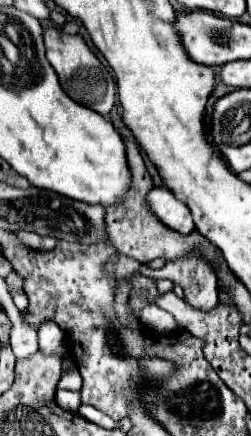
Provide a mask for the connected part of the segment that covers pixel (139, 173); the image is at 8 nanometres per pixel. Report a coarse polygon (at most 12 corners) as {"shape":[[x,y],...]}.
{"shape":[[124,140],[126,198],[106,206],[108,242],[142,264],[198,250],[216,264],[214,246],[162,226],[148,210],[146,172],[136,140]]}

